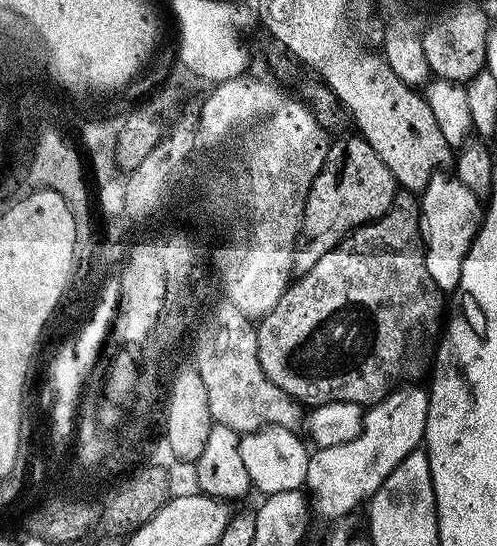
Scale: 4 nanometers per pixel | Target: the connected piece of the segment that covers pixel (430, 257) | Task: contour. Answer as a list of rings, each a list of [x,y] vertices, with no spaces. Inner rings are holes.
[[[432,175],[426,181],[427,188],[421,195],[421,228],[425,233],[425,251],[429,278],[437,282],[444,294],[451,294],[458,289],[462,278],[462,266],[475,240],[475,233],[481,227],[481,201],[454,175]]]

